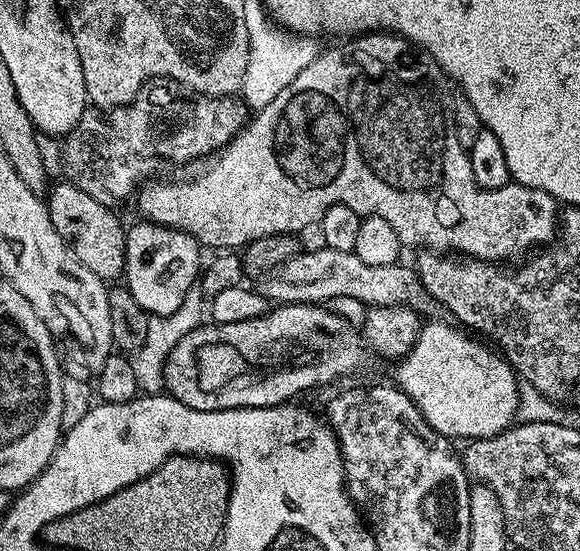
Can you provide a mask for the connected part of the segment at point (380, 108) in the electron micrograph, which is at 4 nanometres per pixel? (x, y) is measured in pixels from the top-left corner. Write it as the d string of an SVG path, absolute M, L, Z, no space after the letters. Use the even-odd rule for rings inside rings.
M360 34L349 44L341 48L332 48L321 51L319 56L270 102L270 106L259 109L256 116L247 121L244 127L222 151L211 161L205 172L197 174L193 180L172 180L176 178L160 178L149 182L135 193L136 208L141 212L145 221L161 224L163 228L176 228L180 232L187 232L196 239L196 243L205 249L212 250L240 250L245 244L254 242L258 238L267 236L283 236L285 234L300 234L303 228L319 225L320 219L330 210L330 206L345 204L350 206L362 218L377 216L386 218L390 222L394 234L398 234L401 245L408 244L415 250L431 250L441 254L459 254L464 258L474 260L487 260L489 262L512 262L515 256L525 257L537 246L547 246L552 243L558 227L558 202L546 190L538 190L530 186L510 182L498 190L480 188L474 182L470 170L468 149L464 148L454 138L454 118L449 117L448 100L450 99L450 81L446 73L438 66L438 62L427 50L415 45L404 36L395 34Z

